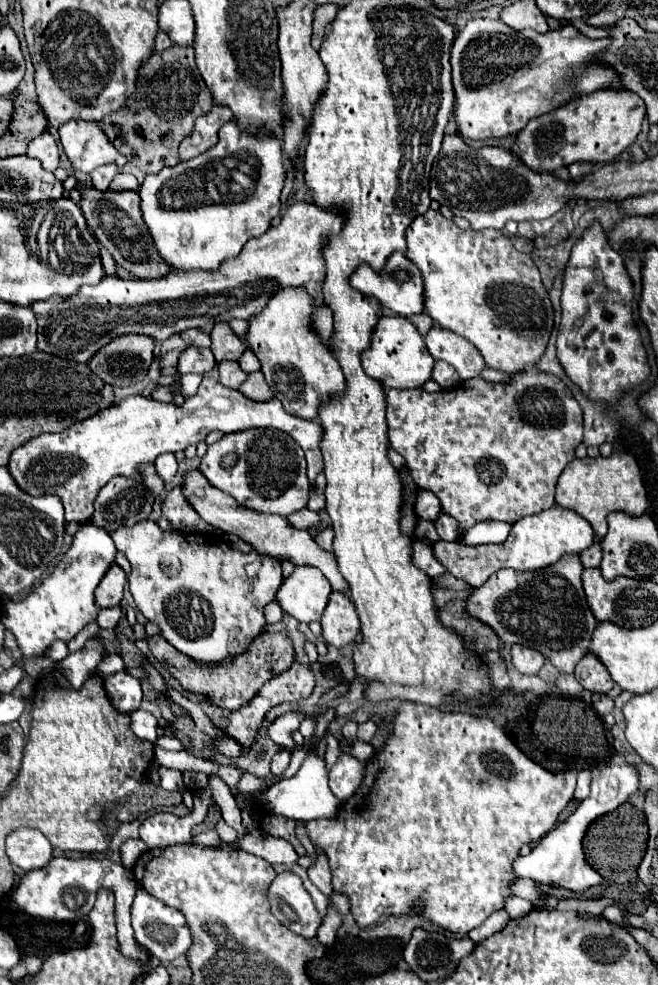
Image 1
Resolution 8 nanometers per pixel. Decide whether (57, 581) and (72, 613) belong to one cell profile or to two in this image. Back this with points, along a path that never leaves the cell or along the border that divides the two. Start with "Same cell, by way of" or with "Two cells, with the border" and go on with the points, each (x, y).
Same cell, by way of (59, 597)

